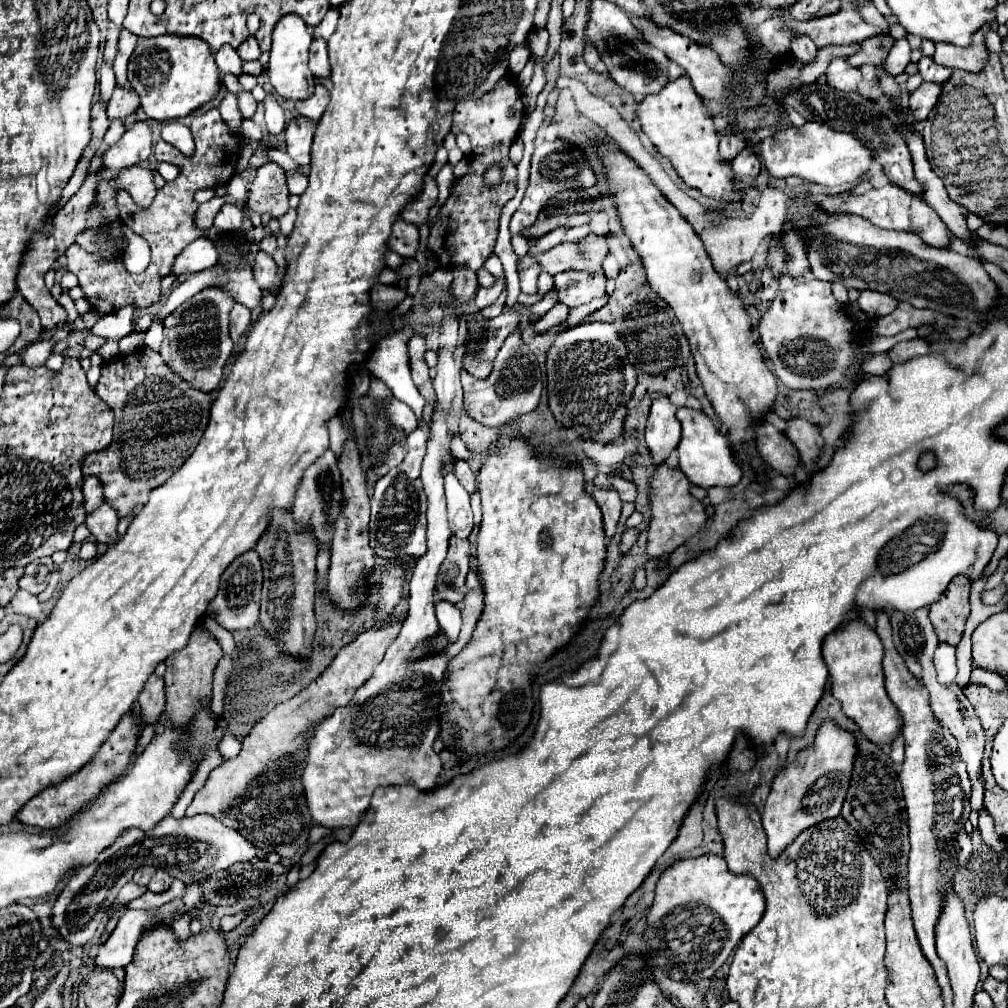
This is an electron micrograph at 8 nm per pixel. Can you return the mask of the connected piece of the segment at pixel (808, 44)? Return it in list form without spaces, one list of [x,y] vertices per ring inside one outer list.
[[[796,38],[796,42],[792,42],[792,54],[796,60],[802,60],[802,62],[812,62],[814,56],[816,56],[818,48],[814,46],[814,42],[810,38]]]

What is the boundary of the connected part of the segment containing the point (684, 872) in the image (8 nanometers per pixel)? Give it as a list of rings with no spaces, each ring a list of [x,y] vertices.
[[[704,854],[698,858],[676,860],[666,868],[656,886],[656,900],[648,912],[648,928],[644,932],[646,948],[660,958],[666,970],[672,972],[672,980],[708,982],[714,972],[728,960],[738,940],[746,936],[762,918],[766,908],[760,884],[750,874],[734,874],[726,866],[726,858],[718,854]]]

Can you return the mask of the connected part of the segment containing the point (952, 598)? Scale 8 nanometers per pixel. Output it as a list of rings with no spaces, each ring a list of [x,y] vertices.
[[[956,576],[942,598],[930,606],[930,620],[940,642],[956,646],[962,638],[966,618],[970,614],[968,604],[970,594],[970,580],[966,576]]]

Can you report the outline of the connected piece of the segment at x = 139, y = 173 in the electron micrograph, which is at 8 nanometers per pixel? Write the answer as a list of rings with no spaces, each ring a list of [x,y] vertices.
[[[126,168],[120,172],[116,178],[116,188],[124,188],[130,192],[130,196],[144,196],[144,210],[152,204],[152,198],[156,196],[156,186],[154,186],[154,176],[150,168]]]

